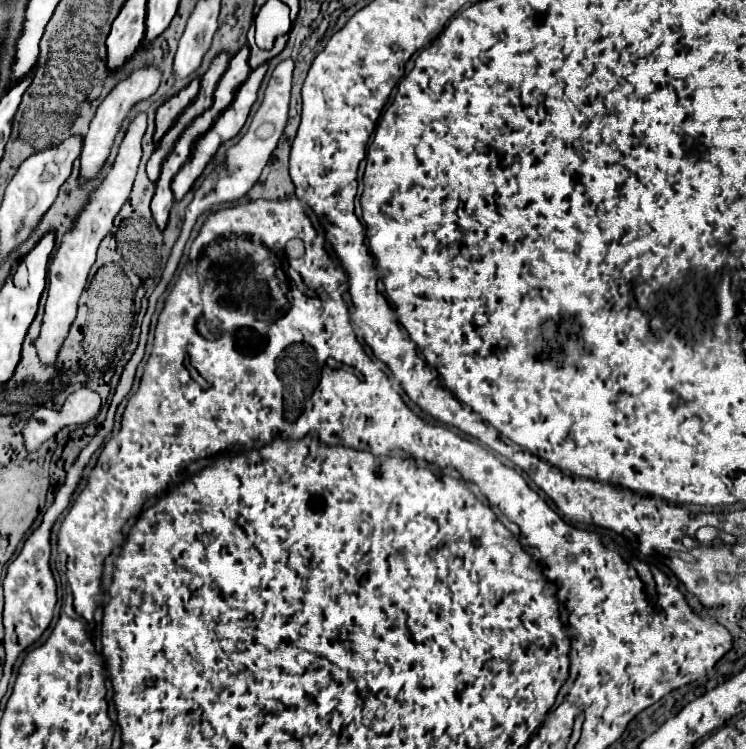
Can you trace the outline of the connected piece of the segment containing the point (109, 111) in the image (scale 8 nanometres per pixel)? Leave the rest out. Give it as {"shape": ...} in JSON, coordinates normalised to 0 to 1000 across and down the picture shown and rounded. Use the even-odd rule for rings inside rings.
{"shape":[[[193,87],[193,89],[182,92],[182,95],[177,95],[172,103],[161,105],[153,113],[153,119],[139,130],[139,135],[129,146],[126,159],[121,162],[121,175],[113,183],[113,196],[110,196],[110,207],[107,207],[107,215],[110,215],[110,239],[126,236],[137,226],[137,220],[139,220],[145,204],[147,204],[150,188],[153,188],[153,183],[158,178],[161,162],[172,154],[177,140],[182,140],[185,135],[198,132],[201,127],[206,127],[212,113],[214,113],[214,92],[206,89],[206,87]]]}

